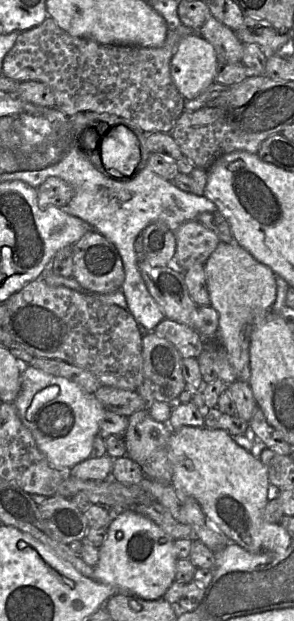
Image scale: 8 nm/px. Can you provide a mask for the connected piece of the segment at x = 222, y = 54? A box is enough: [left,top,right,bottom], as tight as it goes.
[199,16,244,63]

